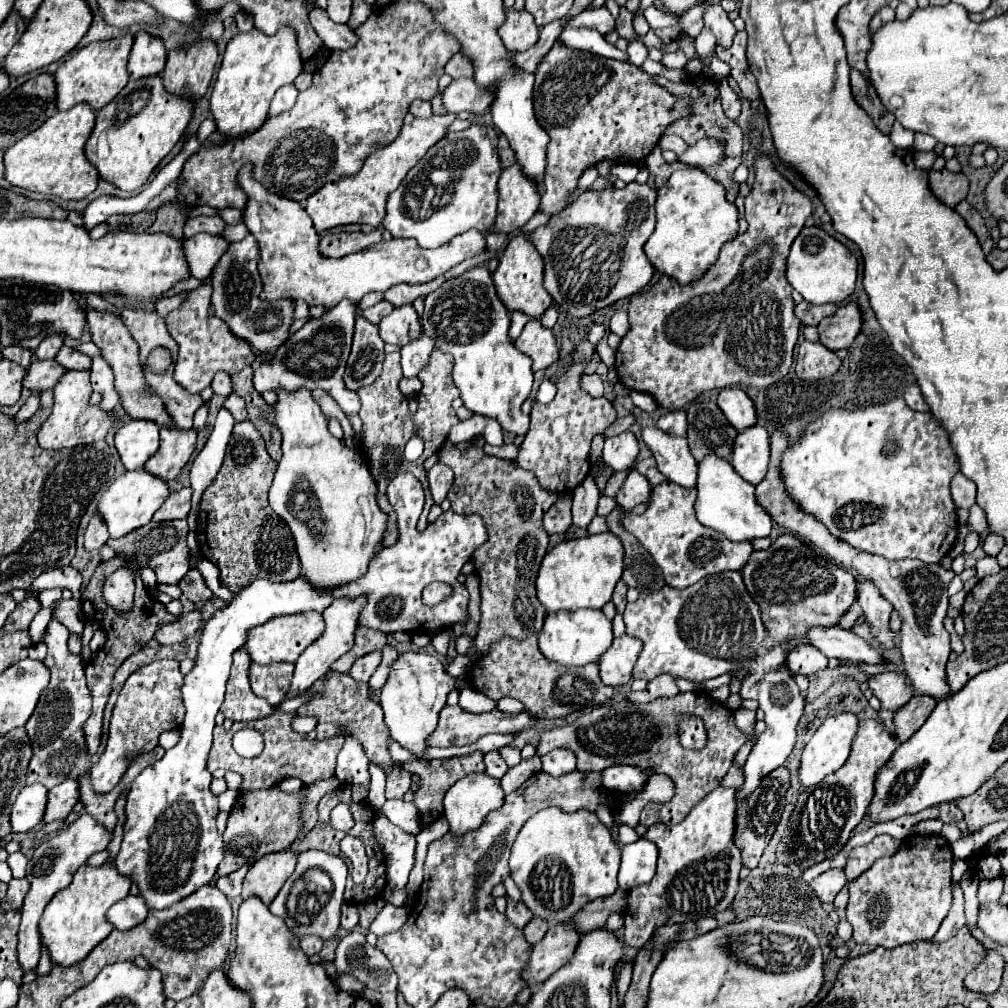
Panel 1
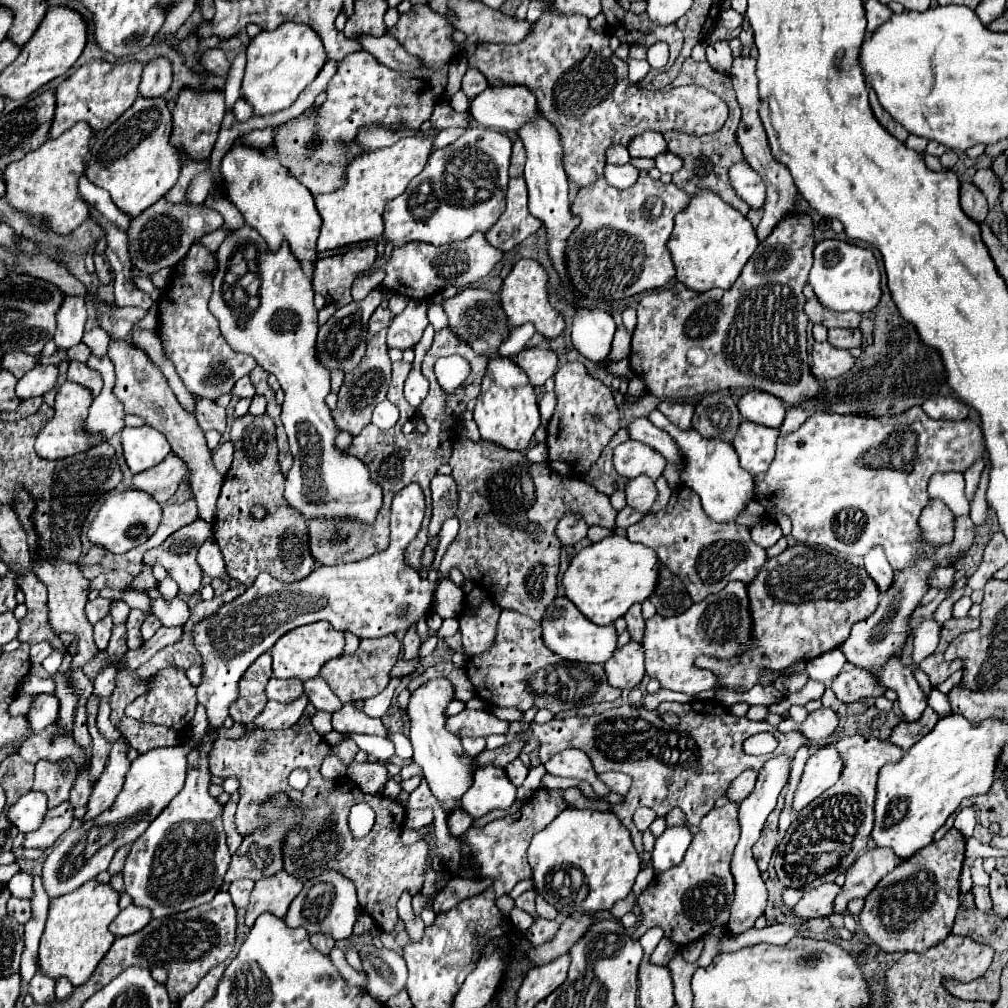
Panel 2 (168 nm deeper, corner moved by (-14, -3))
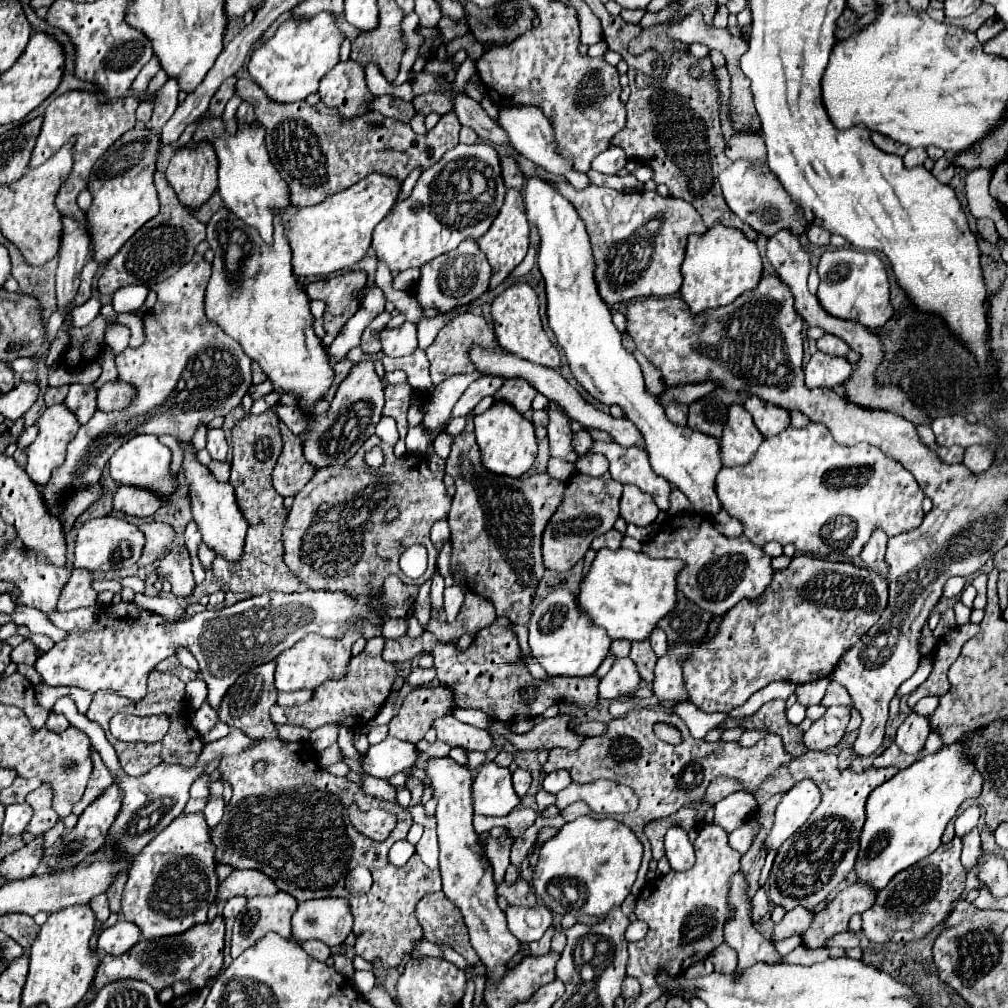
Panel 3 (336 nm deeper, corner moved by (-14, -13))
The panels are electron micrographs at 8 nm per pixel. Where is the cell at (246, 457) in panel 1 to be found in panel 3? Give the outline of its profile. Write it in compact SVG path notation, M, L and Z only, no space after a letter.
M268 409L262 415L248 415L238 421L232 429L232 477L230 485L236 491L236 501L250 523L242 559L230 563L228 559L216 557L212 563L214 577L232 593L258 595L262 591L284 591L294 593L304 587L302 579L298 579L284 563L284 547L282 547L282 531L286 527L288 509L284 507L284 497L274 491L272 485L272 469L282 451L282 437L278 431L278 415Z

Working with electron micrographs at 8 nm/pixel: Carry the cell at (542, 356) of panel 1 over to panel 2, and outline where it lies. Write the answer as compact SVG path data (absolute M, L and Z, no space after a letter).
M524 349L514 357L514 363L528 375L532 387L542 387L548 377L554 375L558 357L550 349Z

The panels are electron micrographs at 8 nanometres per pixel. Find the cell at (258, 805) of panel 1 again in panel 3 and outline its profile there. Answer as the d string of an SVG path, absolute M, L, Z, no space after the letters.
M234 869L230 877L226 877L218 887L218 901L228 901L230 897L244 895L244 897L256 897L256 895L274 895L278 891L276 883L254 869Z

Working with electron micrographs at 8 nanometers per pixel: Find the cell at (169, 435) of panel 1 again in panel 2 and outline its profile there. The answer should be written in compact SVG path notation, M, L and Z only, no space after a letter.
M170 453L162 463L158 463L154 469L142 471L132 477L132 489L140 489L148 495L152 495L158 503L166 503L178 489L178 485L188 475L186 463L174 457Z

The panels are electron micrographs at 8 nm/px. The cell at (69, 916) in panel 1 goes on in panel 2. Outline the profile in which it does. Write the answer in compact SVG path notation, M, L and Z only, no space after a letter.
M90 879L80 889L66 893L62 897L50 899L48 919L46 927L40 939L40 971L46 977L52 977L58 981L60 977L66 977L72 987L84 985L100 959L110 949L114 935L108 931L110 921L118 915L118 897L110 885L98 883L96 879Z

